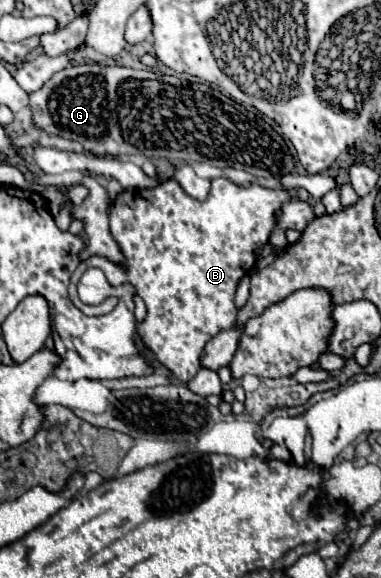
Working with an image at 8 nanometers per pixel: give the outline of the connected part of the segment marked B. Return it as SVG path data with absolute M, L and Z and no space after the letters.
M216 177L212 181L210 193L206 201L198 201L184 193L180 183L176 179L166 179L158 183L152 189L136 189L136 191L124 191L118 195L110 207L110 233L114 235L116 243L120 245L128 267L120 267L104 257L88 257L78 265L74 271L68 295L70 301L84 313L84 315L100 315L108 313L114 305L84 305L78 299L76 283L80 275L90 269L98 267L104 271L108 283L112 287L118 287L122 283L132 283L136 287L136 293L144 299L148 315L142 323L138 323L138 335L150 347L156 355L156 359L166 365L178 379L190 381L196 377L196 373L202 369L200 355L204 351L204 345L222 329L228 329L236 323L236 305L234 305L234 293L238 281L252 269L256 259L260 257L262 247L268 243L274 221L282 209L284 203L292 201L296 197L296 189L266 189L260 185L236 185L224 177Z

